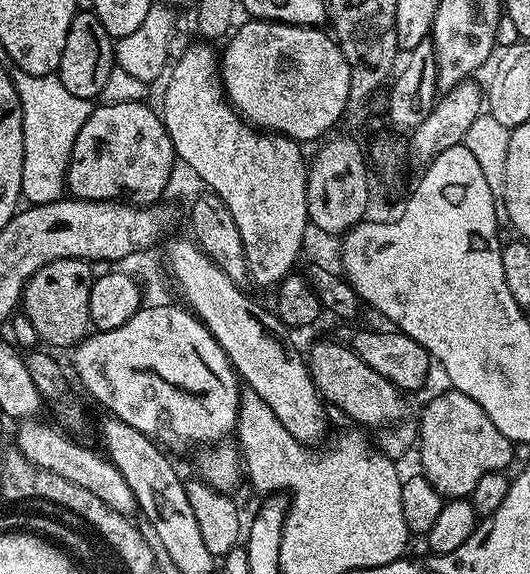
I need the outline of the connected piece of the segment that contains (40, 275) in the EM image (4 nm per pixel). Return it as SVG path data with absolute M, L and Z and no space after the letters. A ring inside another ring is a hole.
M79 258L51 260L51 264L43 264L39 272L30 276L25 284L20 305L27 320L31 320L32 326L35 327L38 339L42 343L46 342L46 347L72 348L90 333L89 301L94 277L94 267Z

